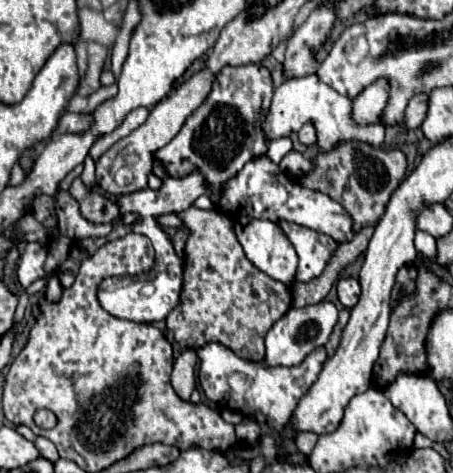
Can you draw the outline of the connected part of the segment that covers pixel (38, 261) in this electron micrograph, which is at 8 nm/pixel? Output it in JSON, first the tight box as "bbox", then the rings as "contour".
{"bbox":[16,242,46,288],"contour":[[[30,242],[20,256],[20,264],[16,268],[16,276],[22,288],[28,288],[34,280],[44,276],[44,260],[46,260],[46,244],[40,242]]]}

